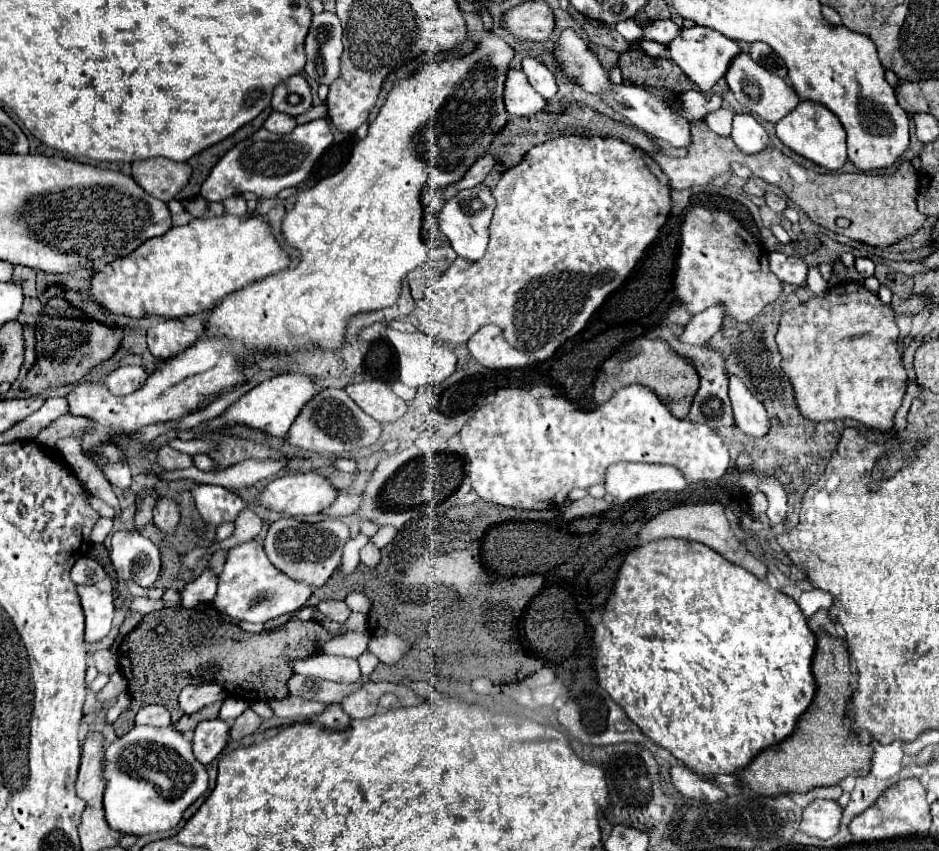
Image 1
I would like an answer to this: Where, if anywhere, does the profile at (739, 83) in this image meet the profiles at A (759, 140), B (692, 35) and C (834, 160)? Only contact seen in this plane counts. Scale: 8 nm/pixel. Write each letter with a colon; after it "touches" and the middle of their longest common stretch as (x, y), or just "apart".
A: touches (752, 114)
B: touches (731, 62)
C: touches (788, 112)

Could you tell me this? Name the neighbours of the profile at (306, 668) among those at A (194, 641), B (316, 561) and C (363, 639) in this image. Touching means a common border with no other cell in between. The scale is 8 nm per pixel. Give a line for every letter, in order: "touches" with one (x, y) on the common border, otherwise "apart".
A: touches (299, 659)
B: apart
C: touches (338, 655)

